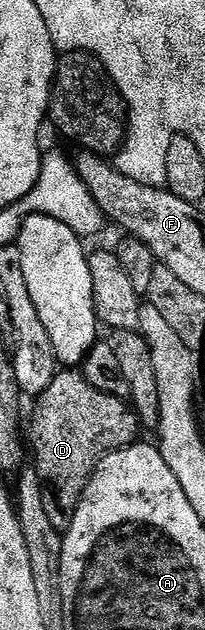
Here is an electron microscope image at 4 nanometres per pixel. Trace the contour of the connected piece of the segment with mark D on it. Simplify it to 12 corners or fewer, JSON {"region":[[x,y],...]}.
{"region":[[59,370],[28,419],[44,510],[64,533],[105,455],[140,424]]}

